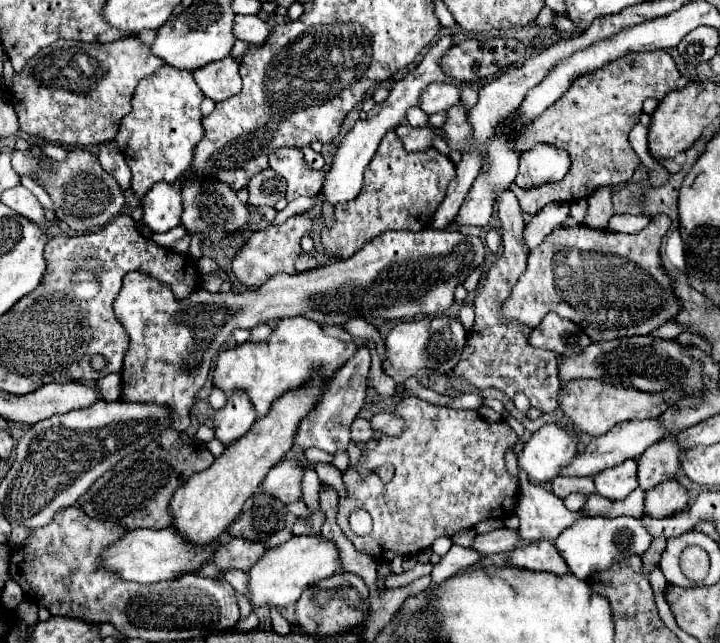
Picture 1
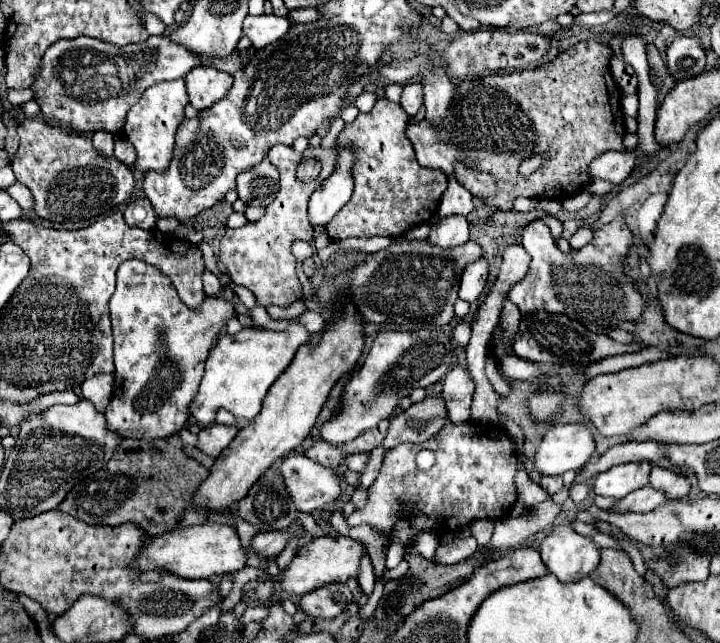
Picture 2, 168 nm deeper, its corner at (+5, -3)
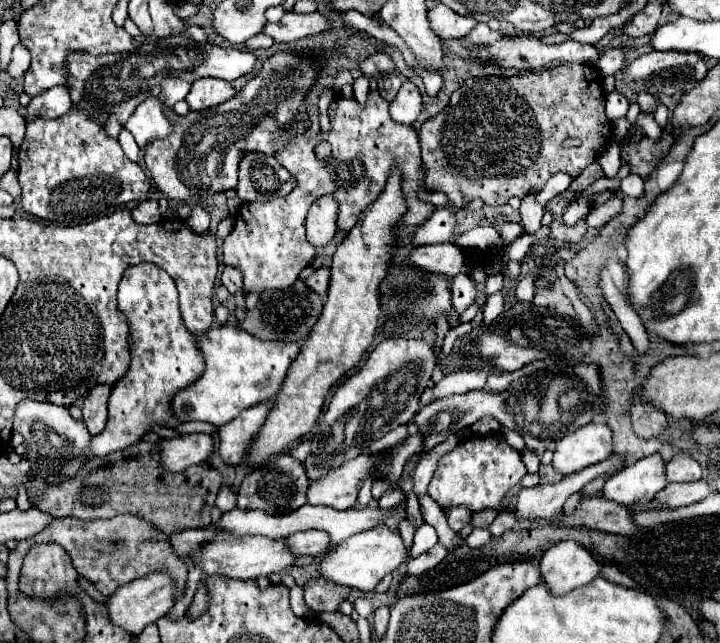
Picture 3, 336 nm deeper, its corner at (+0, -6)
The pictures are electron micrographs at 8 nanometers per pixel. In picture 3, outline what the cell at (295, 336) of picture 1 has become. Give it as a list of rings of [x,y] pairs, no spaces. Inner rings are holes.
[[[238,326],[210,328],[196,340],[198,350],[204,354],[206,368],[192,386],[182,388],[170,400],[172,416],[180,422],[210,422],[222,426],[234,420],[242,410],[274,398],[286,378],[286,372],[300,352],[298,344],[284,342],[262,342],[252,338]]]

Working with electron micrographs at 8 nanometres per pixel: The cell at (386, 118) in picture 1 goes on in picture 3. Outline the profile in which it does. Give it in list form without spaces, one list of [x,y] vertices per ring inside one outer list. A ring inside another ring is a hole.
[[[332,196],[318,198],[306,216],[306,238],[314,248],[324,248],[338,232],[338,204]]]

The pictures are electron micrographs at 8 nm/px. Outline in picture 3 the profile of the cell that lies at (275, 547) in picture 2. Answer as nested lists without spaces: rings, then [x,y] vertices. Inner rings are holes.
[[[306,530],[306,532],[298,532],[288,536],[290,548],[296,556],[320,556],[330,548],[330,536],[322,530]]]

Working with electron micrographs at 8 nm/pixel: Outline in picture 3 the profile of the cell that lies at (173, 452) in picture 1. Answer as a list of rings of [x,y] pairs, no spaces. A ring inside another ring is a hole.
[[[138,442],[134,446],[128,446],[126,450],[120,450],[116,454],[108,454],[106,458],[90,458],[86,466],[74,476],[66,478],[58,486],[50,486],[38,502],[30,502],[32,506],[52,514],[54,518],[78,518],[78,520],[94,520],[94,518],[114,518],[116,514],[134,514],[138,518],[144,518],[152,526],[158,526],[164,534],[178,534],[188,528],[202,528],[210,524],[210,510],[214,506],[216,494],[222,486],[222,474],[212,466],[190,466],[182,470],[180,474],[172,474],[160,466],[158,446],[154,442]]]

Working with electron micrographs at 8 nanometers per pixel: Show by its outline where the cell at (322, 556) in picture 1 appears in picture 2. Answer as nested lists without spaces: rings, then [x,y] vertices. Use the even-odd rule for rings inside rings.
[[[339,535],[339,537],[315,537],[311,539],[307,545],[303,545],[293,561],[279,573],[279,589],[287,595],[305,595],[309,591],[315,591],[327,583],[335,583],[341,581],[345,583],[349,577],[357,577],[357,569],[359,569],[359,559],[367,553],[365,545],[361,545],[359,541]]]

